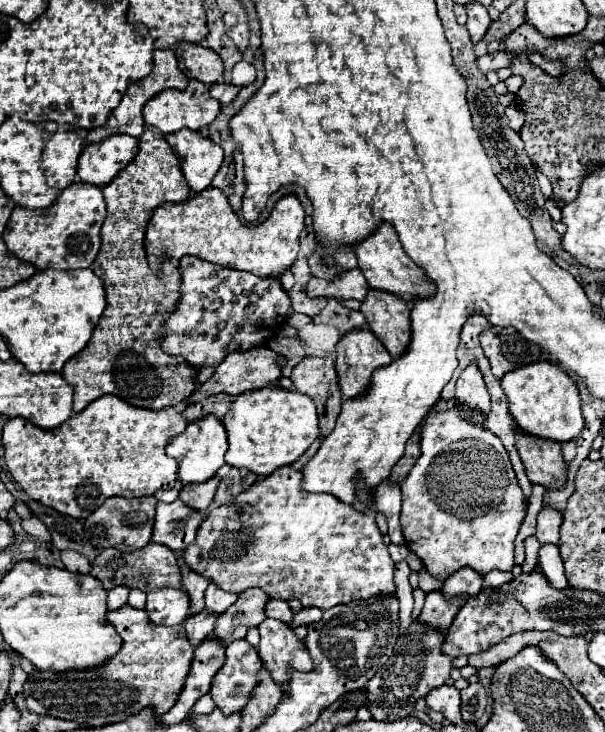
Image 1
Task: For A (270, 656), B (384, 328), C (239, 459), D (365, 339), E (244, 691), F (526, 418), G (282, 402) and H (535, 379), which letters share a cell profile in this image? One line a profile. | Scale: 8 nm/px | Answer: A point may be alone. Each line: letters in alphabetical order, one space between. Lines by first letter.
A
B
C G
D
E
F H

